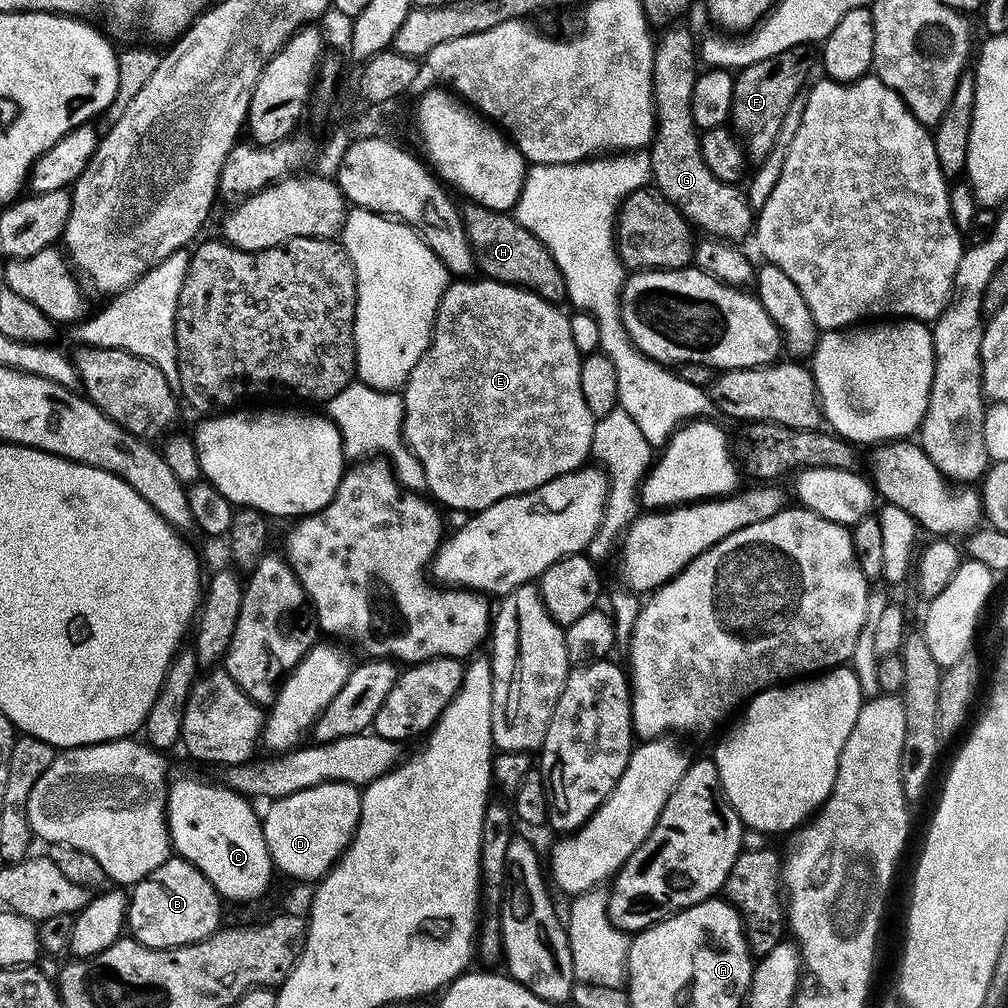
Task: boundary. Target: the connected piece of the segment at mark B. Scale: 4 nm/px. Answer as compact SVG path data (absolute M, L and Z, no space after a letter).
M172 854L166 862L162 862L162 866L158 866L158 870L131 885L126 928L131 939L147 948L197 944L199 940L213 936L221 927L220 904L222 897L214 890L210 878L206 878L206 874L202 874L202 870L189 860Z

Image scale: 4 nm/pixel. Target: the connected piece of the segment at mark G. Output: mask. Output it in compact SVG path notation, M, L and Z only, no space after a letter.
M679 18L667 25L657 37L654 48L655 60L652 67L652 99L656 114L656 128L653 132L652 142L648 147L649 158L652 166L651 183L655 191L660 192L669 200L675 208L680 209L688 223L700 228L709 237L729 242L744 242L749 239L754 228L754 209L748 201L748 193L739 183L727 184L714 174L710 174L710 166L706 166L702 158L700 148L699 129L690 114L690 98L693 96L693 86L696 81L698 70L698 46L696 38L693 38L686 20Z

